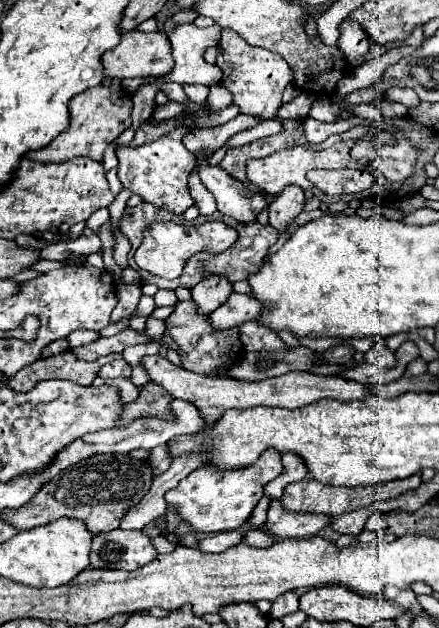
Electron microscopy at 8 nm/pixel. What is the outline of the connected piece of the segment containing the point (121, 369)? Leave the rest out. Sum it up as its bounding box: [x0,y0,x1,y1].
[99,360,131,378]

